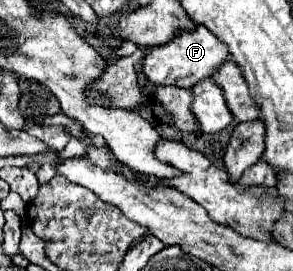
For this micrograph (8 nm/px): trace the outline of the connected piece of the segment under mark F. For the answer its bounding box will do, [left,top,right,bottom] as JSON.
[143,25,229,89]

